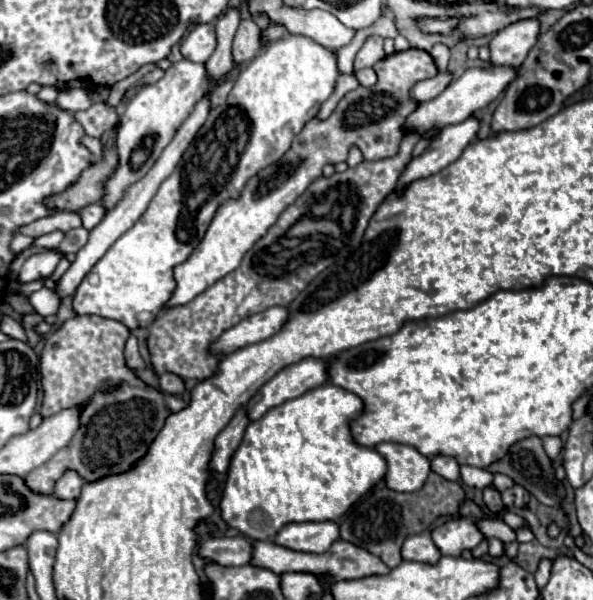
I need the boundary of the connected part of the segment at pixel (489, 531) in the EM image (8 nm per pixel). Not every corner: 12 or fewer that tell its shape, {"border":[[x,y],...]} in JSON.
{"border":[[481,519],[479,529],[486,539],[516,541],[516,533],[503,520]]}

